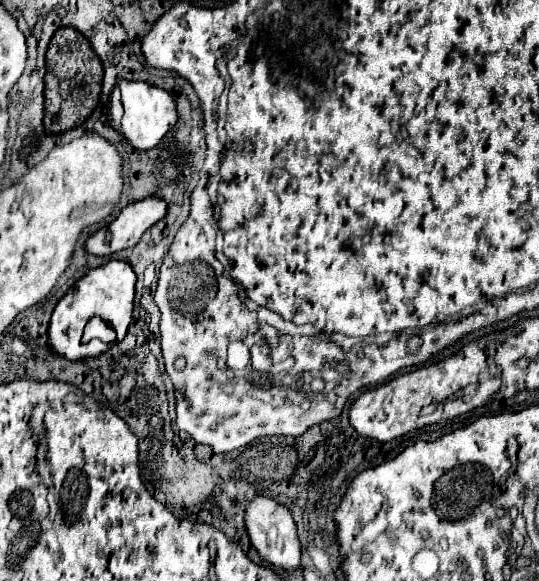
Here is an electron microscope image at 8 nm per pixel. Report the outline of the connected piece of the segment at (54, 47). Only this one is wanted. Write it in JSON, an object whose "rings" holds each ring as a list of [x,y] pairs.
{"rings":[[[59,28],[51,38],[47,50],[45,74],[45,116],[43,126],[47,134],[63,134],[81,126],[99,104],[103,82],[103,64],[93,52],[89,40],[75,28]]]}

